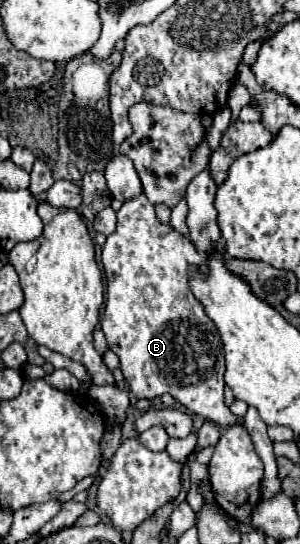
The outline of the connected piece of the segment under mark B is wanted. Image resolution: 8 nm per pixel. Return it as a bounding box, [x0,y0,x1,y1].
[101,193,239,425]

